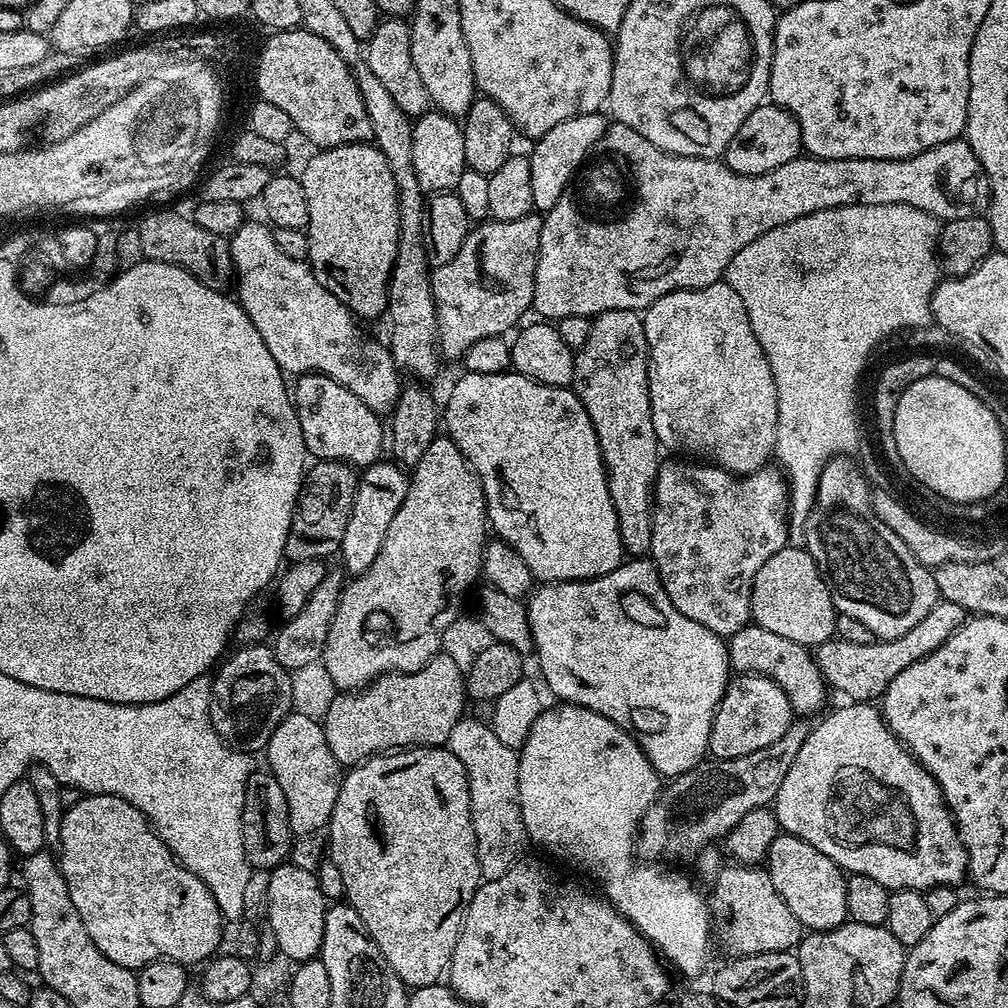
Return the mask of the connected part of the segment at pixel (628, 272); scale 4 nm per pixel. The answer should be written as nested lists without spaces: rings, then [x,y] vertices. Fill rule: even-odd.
[[[609,123],[604,132],[602,148],[608,152],[617,152],[620,156],[628,156],[628,164],[632,167],[632,176],[636,179],[636,205],[625,214],[621,220],[608,220],[603,224],[600,220],[584,220],[582,213],[576,209],[576,204],[571,198],[559,200],[544,216],[542,222],[542,242],[540,252],[536,256],[536,277],[534,278],[534,298],[532,308],[537,312],[537,317],[548,322],[559,322],[562,318],[571,316],[587,316],[595,318],[606,310],[643,310],[651,306],[658,298],[662,298],[671,292],[681,292],[687,288],[705,288],[717,283],[723,277],[724,272],[730,266],[734,254],[746,250],[754,238],[766,234],[766,230],[774,230],[774,226],[782,226],[786,222],[794,222],[794,218],[802,218],[806,214],[814,214],[818,210],[830,210],[842,206],[890,206],[891,204],[905,204],[914,206],[926,214],[936,217],[937,221],[947,222],[958,218],[970,218],[981,215],[987,209],[990,193],[988,191],[988,175],[973,154],[972,147],[967,139],[951,140],[942,146],[934,146],[917,156],[911,156],[905,160],[875,160],[874,158],[838,158],[837,160],[818,160],[815,156],[801,154],[796,159],[786,162],[786,166],[778,166],[778,170],[770,170],[766,174],[757,176],[743,176],[734,170],[730,170],[723,159],[698,158],[697,156],[675,156],[658,146],[654,142],[646,142],[638,130],[630,130],[625,124]]]

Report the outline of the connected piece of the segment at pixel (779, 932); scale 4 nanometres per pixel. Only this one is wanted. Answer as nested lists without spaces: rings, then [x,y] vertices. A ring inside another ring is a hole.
[[[735,862],[725,863],[714,883],[716,893],[710,896],[710,910],[714,915],[714,936],[729,953],[729,957],[753,956],[763,952],[792,952],[802,939],[802,926],[794,914],[790,914],[790,906],[782,902],[782,898],[774,890],[774,882],[767,871],[760,866],[749,866]]]

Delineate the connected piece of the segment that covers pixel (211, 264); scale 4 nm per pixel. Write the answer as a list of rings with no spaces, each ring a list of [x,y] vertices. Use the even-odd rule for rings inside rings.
[[[152,212],[138,224],[145,257],[186,270],[210,290],[227,293],[234,284],[232,245],[229,237],[210,234],[192,221],[191,215],[180,212]]]

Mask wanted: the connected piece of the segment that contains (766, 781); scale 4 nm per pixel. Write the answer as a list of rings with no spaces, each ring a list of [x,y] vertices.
[[[804,718],[797,719],[788,728],[788,733],[778,742],[770,742],[770,746],[762,746],[762,750],[754,750],[754,754],[742,754],[742,758],[718,760],[705,759],[698,767],[683,772],[682,775],[669,779],[666,787],[657,796],[655,802],[646,810],[640,823],[638,833],[638,852],[645,861],[664,862],[660,860],[688,860],[695,861],[697,854],[707,844],[717,843],[727,836],[728,831],[738,826],[739,820],[750,810],[769,807],[778,794],[778,786],[786,779],[794,758],[798,758],[798,750],[802,750],[802,742],[810,731],[809,721]]]

